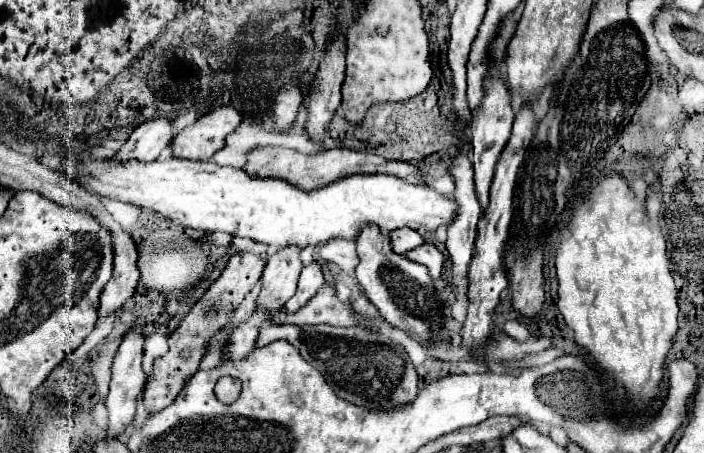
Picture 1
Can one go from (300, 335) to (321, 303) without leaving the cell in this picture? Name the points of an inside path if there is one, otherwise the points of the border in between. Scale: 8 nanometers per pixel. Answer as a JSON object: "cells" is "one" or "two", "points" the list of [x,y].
{"cells":"two","points":[[272,322],[276,324],[291,324],[298,326],[329,324],[332,326],[350,327],[359,325]]}

